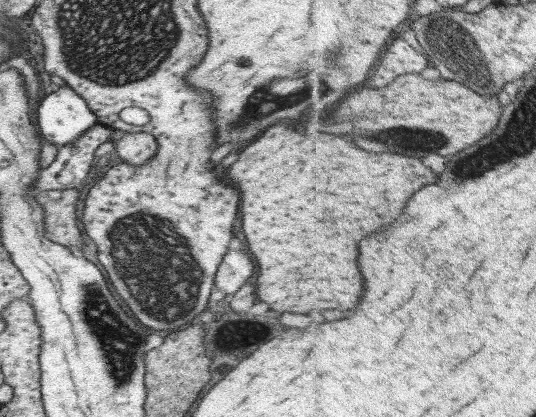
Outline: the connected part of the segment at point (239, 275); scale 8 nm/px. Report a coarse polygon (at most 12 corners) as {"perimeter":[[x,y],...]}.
{"perimeter":[[229,250],[213,283],[225,301],[251,276],[253,264]]}

